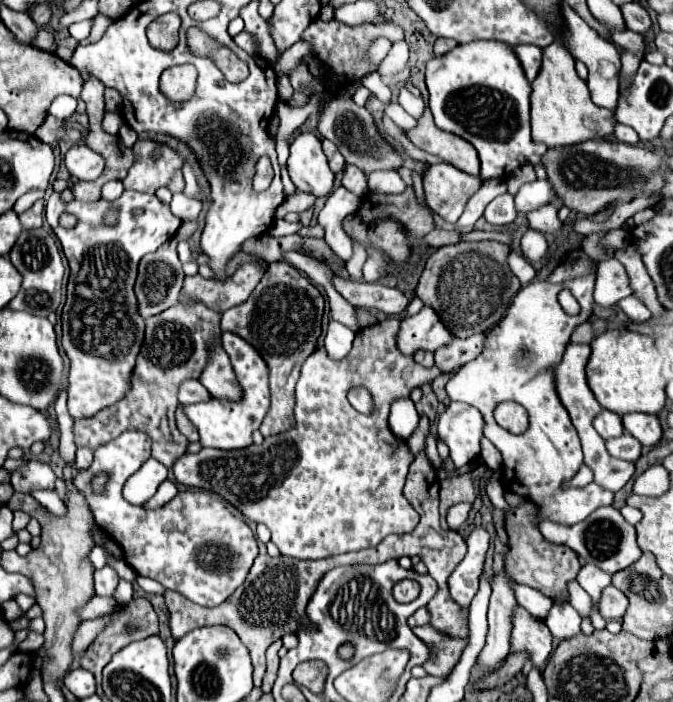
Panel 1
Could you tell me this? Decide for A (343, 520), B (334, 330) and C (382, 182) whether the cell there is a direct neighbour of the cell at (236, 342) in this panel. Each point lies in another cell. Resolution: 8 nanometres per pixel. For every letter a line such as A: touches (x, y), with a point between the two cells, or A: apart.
A: touches (228, 449)
B: apart
C: apart

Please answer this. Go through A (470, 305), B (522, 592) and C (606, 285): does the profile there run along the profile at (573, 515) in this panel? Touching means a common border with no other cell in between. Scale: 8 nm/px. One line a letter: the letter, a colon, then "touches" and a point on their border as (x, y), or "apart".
A: touches (506, 311)
B: apart
C: touches (593, 288)

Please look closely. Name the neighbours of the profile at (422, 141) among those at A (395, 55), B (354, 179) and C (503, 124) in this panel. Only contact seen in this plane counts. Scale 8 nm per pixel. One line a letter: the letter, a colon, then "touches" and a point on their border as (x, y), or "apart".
A: apart
B: apart
C: touches (463, 139)

